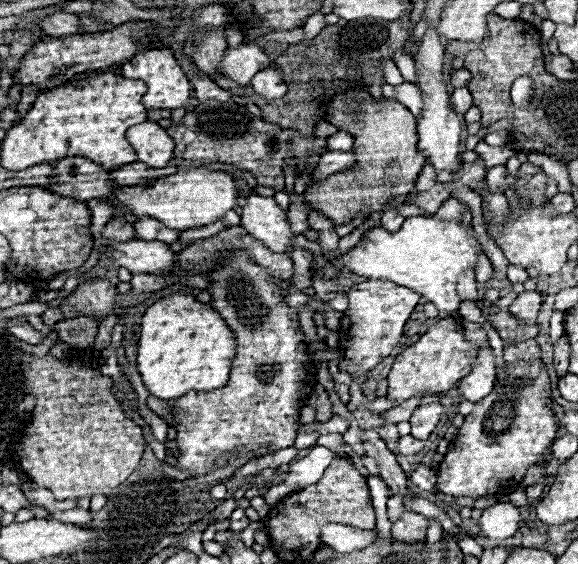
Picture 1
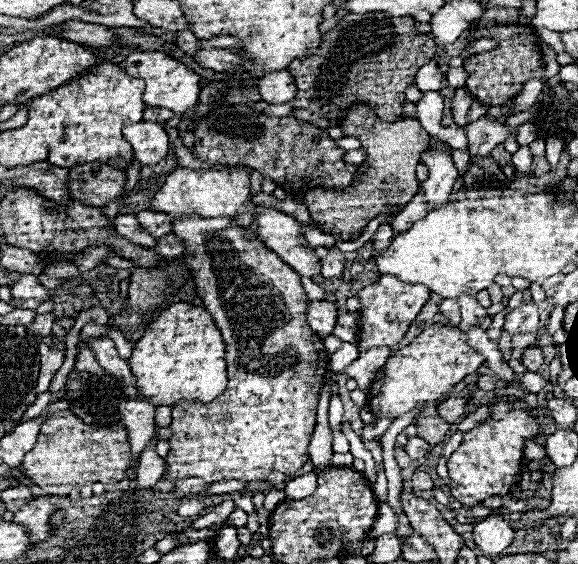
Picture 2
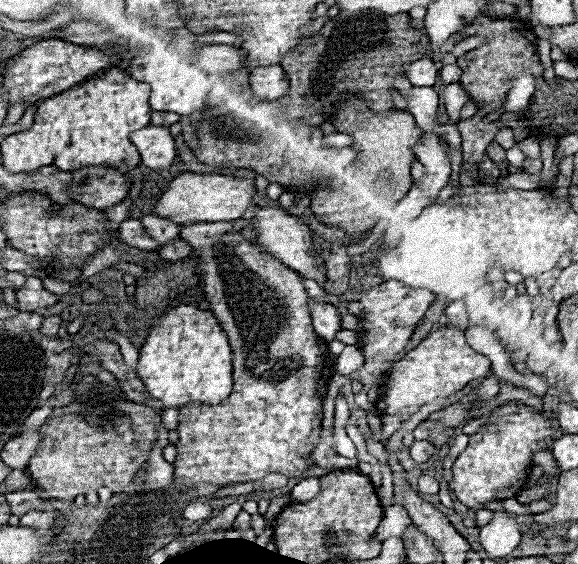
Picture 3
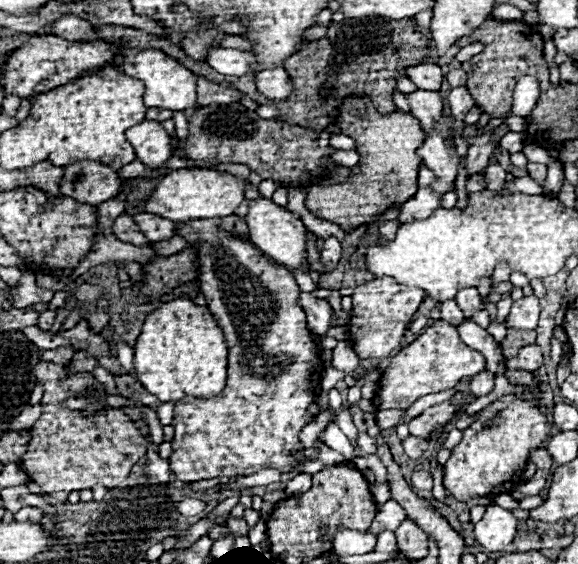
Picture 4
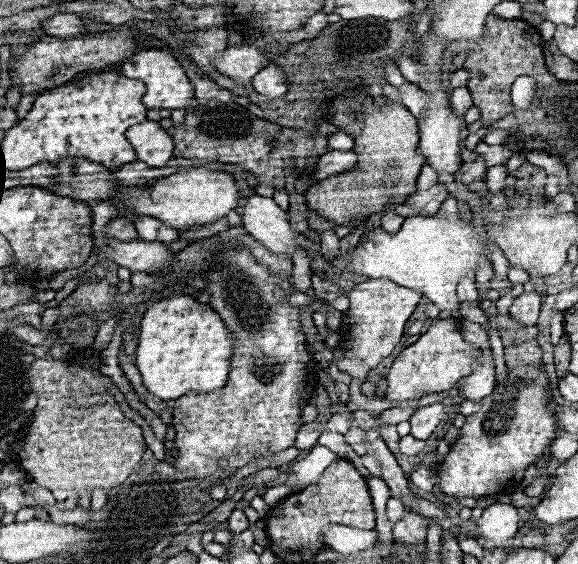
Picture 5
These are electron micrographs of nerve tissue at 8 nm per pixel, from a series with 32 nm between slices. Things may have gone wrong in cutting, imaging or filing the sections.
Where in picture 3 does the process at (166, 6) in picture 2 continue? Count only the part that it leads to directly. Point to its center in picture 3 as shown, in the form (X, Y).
(159, 8)

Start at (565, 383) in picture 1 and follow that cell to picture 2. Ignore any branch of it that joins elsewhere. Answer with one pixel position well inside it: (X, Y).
(577, 388)

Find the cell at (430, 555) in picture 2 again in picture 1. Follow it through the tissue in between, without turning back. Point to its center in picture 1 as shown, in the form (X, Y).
(412, 527)

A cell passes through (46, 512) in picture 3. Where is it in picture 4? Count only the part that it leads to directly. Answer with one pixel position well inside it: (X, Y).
(29, 514)

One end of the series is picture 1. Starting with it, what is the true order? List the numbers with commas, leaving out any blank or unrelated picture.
1, 5, 4, 3, 2

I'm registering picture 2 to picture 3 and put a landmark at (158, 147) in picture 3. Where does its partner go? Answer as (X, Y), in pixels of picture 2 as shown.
(152, 143)

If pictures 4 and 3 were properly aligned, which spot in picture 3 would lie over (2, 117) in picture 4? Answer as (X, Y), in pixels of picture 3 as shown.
(8, 121)

